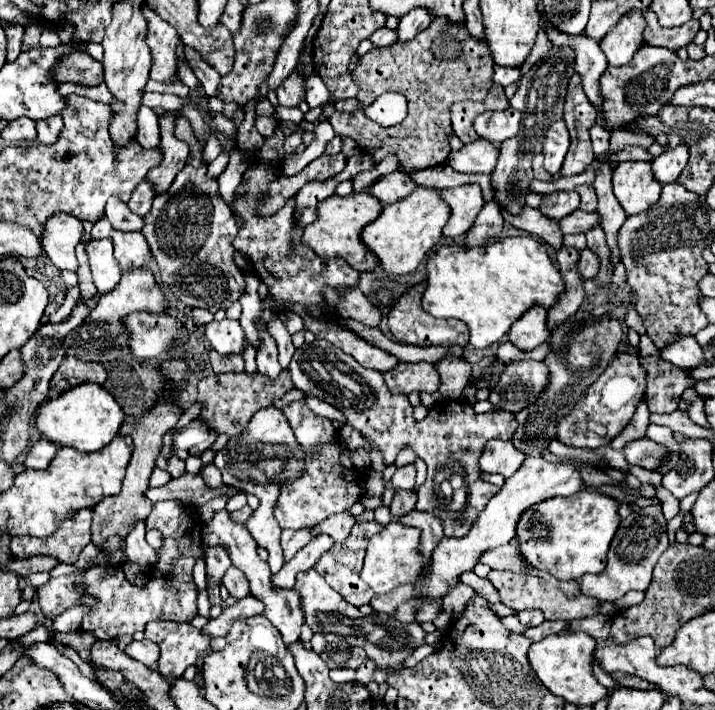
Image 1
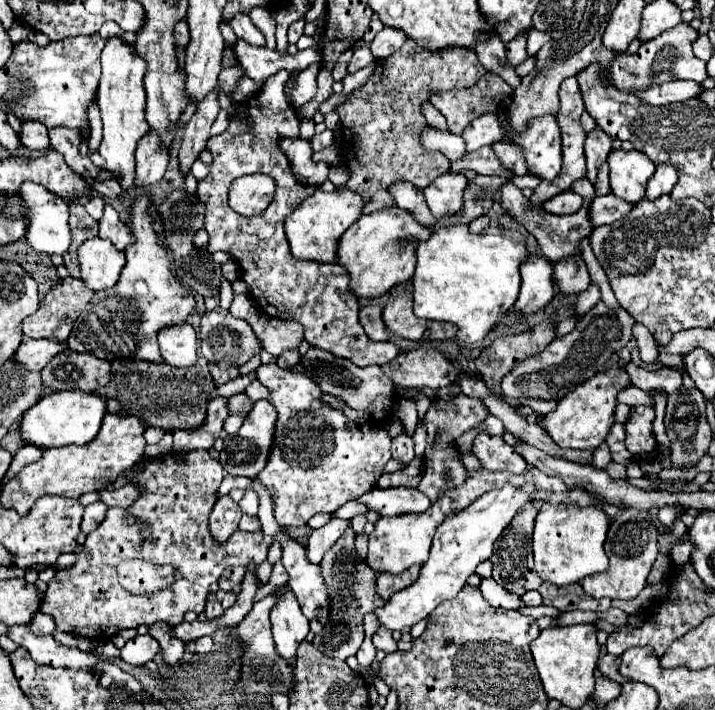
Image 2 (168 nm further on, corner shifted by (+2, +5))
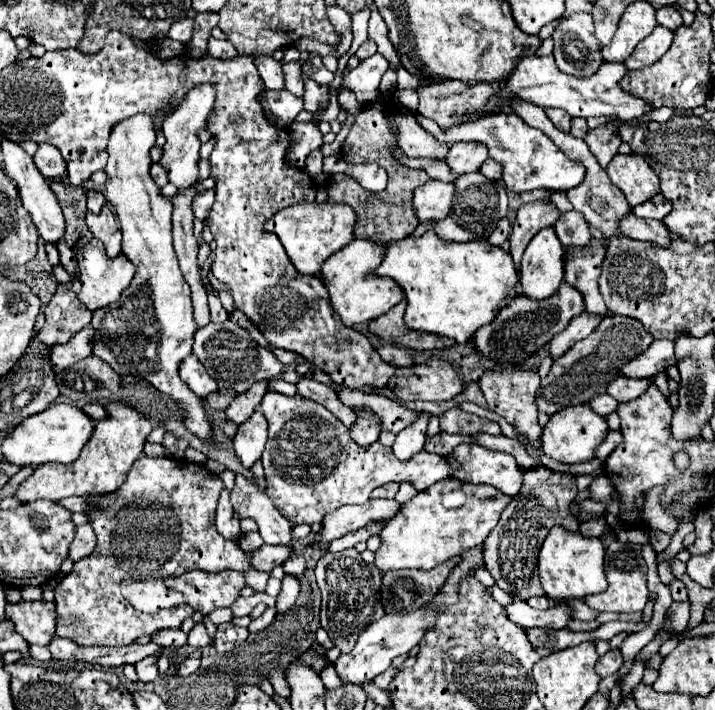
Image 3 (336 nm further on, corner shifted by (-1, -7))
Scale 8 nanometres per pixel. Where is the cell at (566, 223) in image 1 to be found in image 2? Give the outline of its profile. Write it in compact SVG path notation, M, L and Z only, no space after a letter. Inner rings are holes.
M606 194L606 196L600 196L592 202L590 206L590 218L594 220L594 226L602 226L602 224L612 224L620 218L624 218L630 210L634 208L634 204L618 198L618 196L612 196L612 194Z

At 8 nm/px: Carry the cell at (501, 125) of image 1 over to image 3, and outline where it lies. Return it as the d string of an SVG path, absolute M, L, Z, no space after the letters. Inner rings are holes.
M453 144L451 152L447 156L447 164L453 172L457 174L467 174L467 172L477 172L481 164L489 158L489 150L485 144Z

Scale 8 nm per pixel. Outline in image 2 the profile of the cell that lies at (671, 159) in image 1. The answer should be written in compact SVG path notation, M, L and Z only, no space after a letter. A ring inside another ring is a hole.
M658 164L654 176L646 184L644 200L652 202L652 200L658 200L662 194L670 194L676 180L678 180L678 174L674 172L674 168L670 168L670 164Z

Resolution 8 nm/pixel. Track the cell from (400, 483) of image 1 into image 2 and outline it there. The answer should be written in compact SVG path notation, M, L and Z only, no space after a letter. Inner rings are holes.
M402 430L396 438L392 438L392 456L404 464L410 464L414 458L414 440L412 436Z

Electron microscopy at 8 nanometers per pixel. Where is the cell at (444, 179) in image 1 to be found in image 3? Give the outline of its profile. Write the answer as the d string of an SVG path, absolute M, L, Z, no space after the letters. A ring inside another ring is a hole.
M593 238L589 248L565 248L565 282L585 296L585 310L591 314L607 314L599 292L599 274L605 258L607 242Z

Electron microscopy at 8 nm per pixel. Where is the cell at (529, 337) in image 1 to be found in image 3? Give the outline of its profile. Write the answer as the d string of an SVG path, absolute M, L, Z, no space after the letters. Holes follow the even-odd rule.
M543 228L529 242L521 260L521 294L533 300L545 300L557 292L563 282L563 244L557 240L553 228Z

